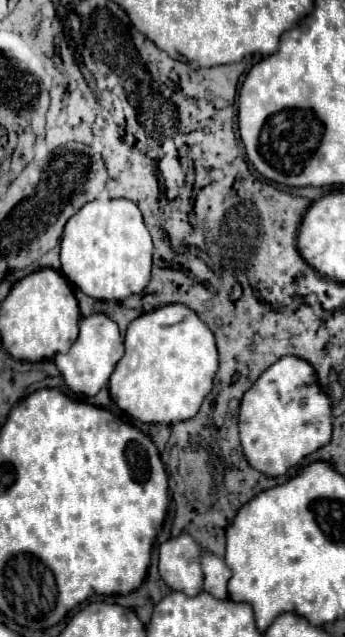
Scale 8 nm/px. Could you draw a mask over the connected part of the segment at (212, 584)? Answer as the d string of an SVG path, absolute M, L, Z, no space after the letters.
M209 551L203 553L201 567L205 573L203 589L209 591L217 599L225 599L227 597L227 581L231 579L231 569L225 565L225 561L221 557L217 557Z

